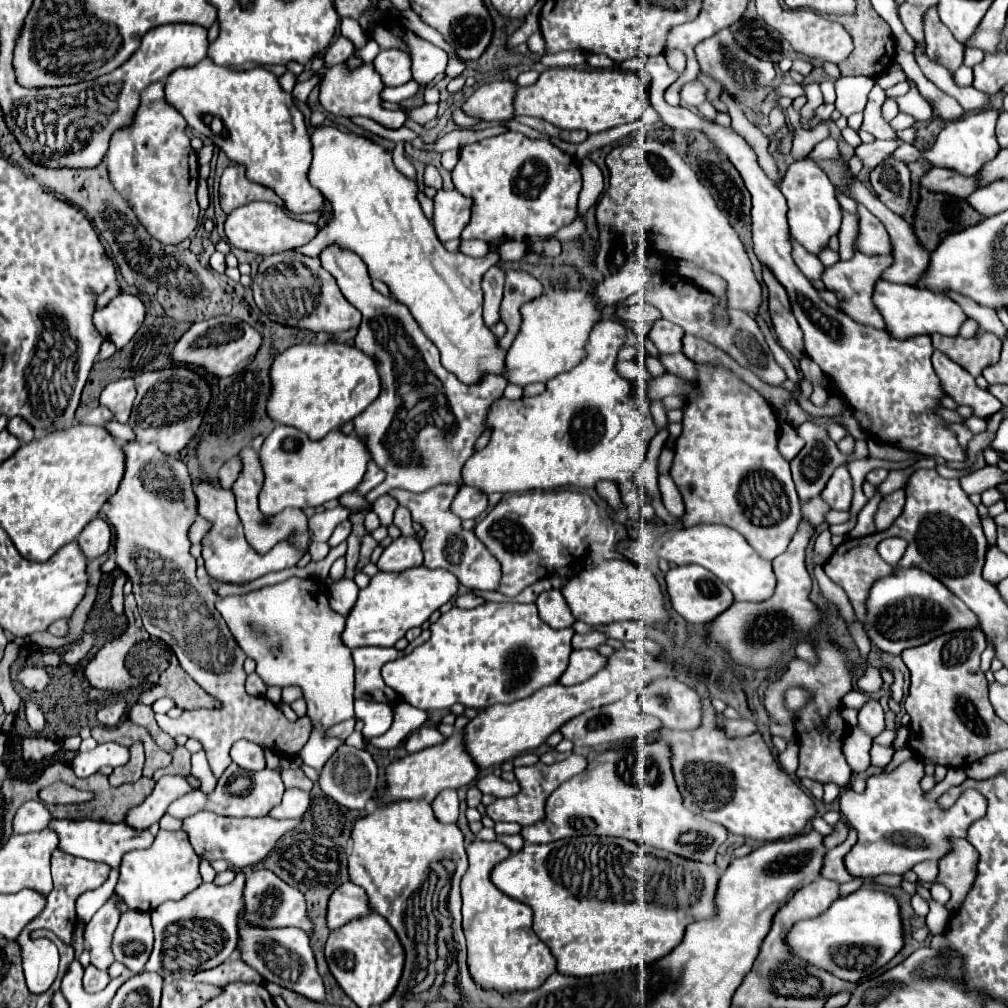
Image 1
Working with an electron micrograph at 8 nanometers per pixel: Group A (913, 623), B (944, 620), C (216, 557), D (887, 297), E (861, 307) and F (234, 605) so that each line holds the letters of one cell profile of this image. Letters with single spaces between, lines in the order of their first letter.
A B
C
D
E
F

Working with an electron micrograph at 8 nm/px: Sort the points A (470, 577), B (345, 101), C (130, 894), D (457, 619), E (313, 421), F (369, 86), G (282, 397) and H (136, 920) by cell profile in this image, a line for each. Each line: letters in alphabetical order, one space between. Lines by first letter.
A
B F
C
D
E G
H

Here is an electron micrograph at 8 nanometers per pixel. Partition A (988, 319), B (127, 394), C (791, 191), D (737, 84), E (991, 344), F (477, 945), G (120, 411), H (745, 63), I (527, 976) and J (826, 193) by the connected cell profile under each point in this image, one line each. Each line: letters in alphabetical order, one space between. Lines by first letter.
A
B G
C J
D H
E
F I

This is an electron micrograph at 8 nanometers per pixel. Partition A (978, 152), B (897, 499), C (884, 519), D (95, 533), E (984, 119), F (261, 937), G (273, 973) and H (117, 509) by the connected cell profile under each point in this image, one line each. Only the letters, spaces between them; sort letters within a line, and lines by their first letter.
A E
B C
D
F G
H

